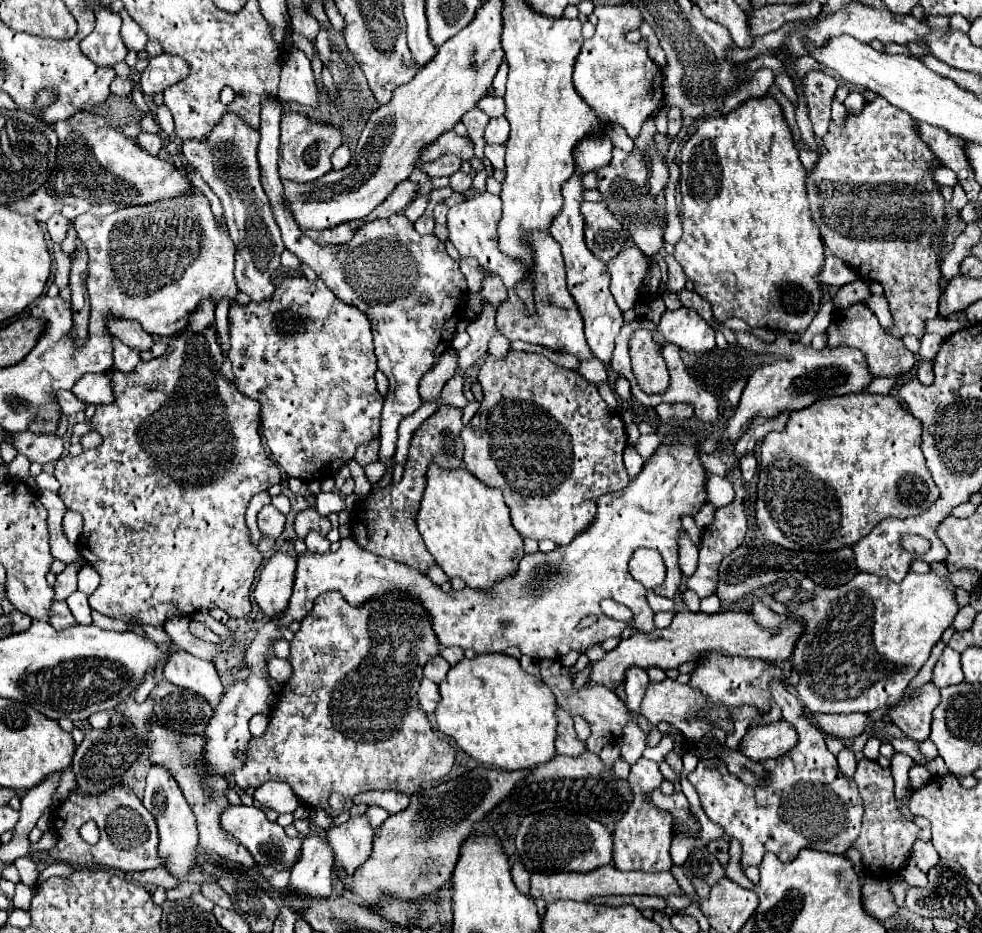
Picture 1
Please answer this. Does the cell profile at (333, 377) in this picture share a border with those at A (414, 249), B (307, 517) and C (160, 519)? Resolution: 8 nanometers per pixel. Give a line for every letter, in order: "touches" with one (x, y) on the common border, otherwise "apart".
A: touches (360, 310)
B: apart
C: touches (251, 399)

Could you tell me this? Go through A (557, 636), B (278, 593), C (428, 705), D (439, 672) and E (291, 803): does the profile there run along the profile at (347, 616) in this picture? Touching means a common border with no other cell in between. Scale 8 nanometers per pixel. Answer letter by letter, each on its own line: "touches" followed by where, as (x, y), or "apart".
A: touches (378, 597)
B: apart
C: touches (417, 698)
D: touches (426, 661)
E: touches (285, 783)

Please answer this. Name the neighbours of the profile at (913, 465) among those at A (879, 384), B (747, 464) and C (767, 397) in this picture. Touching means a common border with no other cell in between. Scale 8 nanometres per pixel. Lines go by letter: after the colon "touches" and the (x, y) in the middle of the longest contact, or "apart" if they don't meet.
A: touches (876, 393)
B: touches (758, 464)
C: touches (824, 397)

